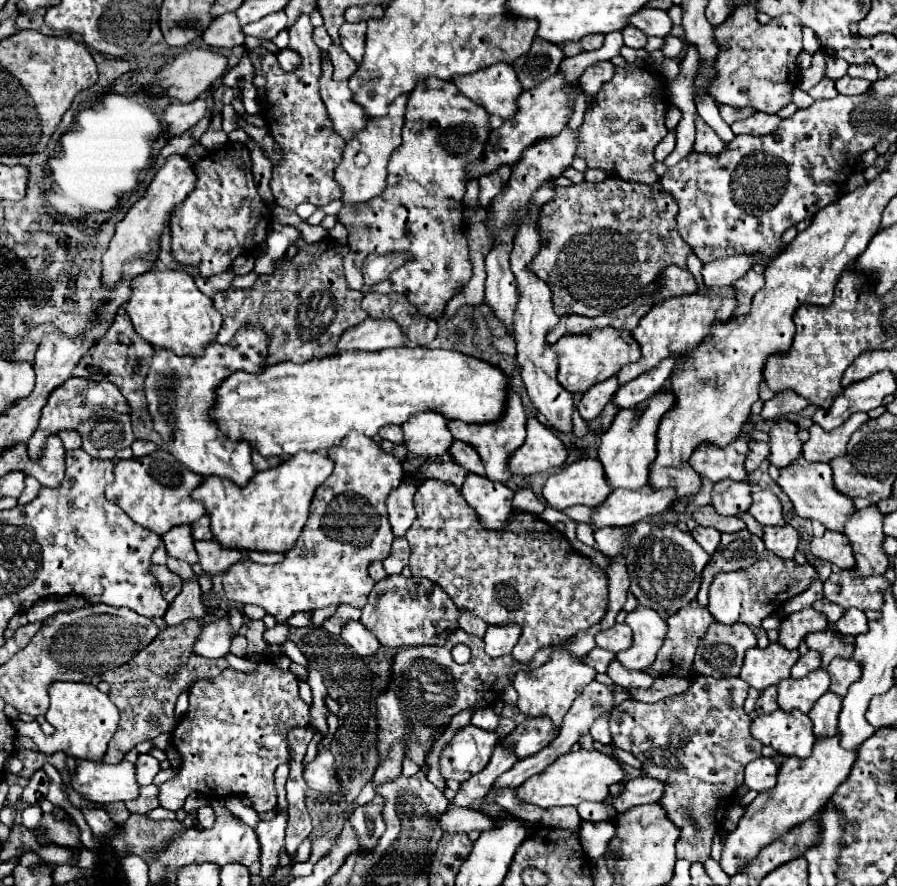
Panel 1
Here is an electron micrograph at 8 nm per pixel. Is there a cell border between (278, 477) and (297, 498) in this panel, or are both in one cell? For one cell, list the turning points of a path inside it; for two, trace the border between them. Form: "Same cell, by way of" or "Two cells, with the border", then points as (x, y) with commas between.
Same cell, by way of (298, 479)

